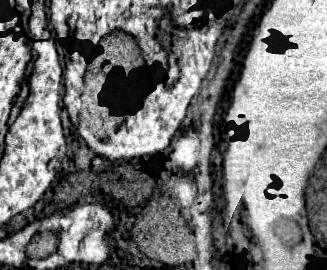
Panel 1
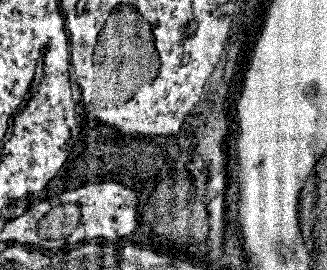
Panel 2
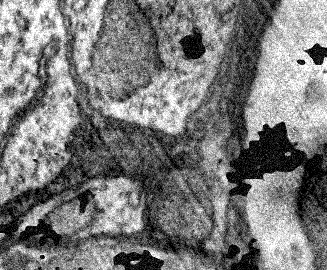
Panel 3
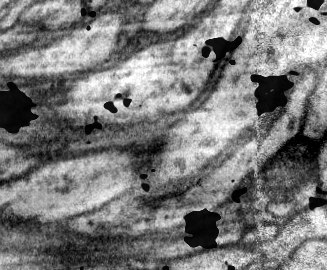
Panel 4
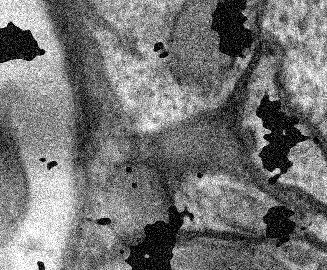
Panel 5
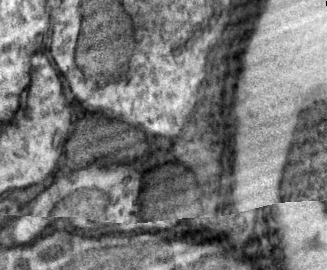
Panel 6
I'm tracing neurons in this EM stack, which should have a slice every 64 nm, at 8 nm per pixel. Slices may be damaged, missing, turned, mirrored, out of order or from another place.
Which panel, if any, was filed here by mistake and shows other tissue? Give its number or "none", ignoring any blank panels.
4

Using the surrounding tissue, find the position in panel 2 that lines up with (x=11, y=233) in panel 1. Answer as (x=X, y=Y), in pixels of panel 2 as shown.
(x=19, y=215)

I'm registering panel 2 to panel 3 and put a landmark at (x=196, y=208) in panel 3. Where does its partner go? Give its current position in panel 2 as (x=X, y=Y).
(x=196, y=208)

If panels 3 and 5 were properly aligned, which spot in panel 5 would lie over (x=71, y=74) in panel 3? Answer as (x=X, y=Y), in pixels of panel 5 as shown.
(x=255, y=74)

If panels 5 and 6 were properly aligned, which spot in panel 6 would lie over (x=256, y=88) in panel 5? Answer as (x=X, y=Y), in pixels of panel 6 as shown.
(x=50, y=89)

